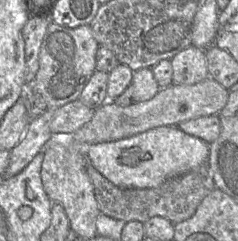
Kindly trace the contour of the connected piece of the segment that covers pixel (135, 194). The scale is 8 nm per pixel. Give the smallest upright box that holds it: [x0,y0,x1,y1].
[86,157,216,224]

